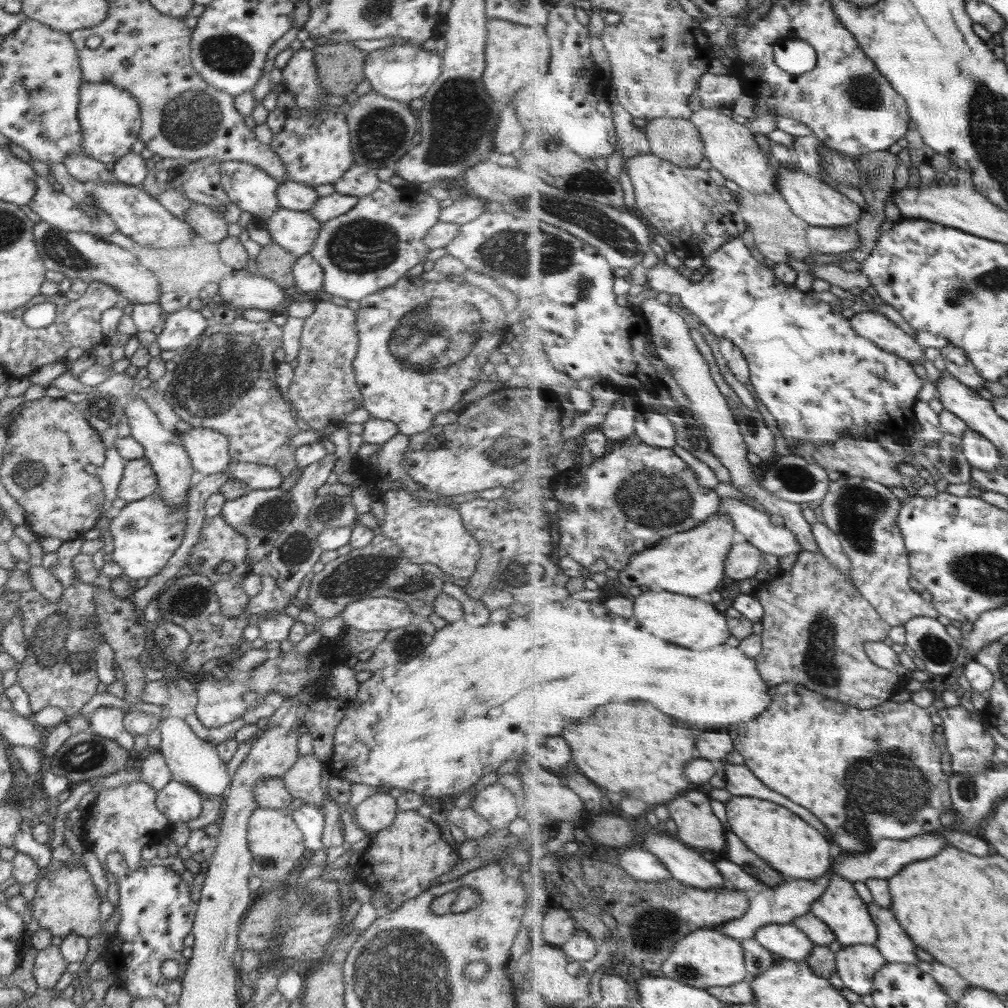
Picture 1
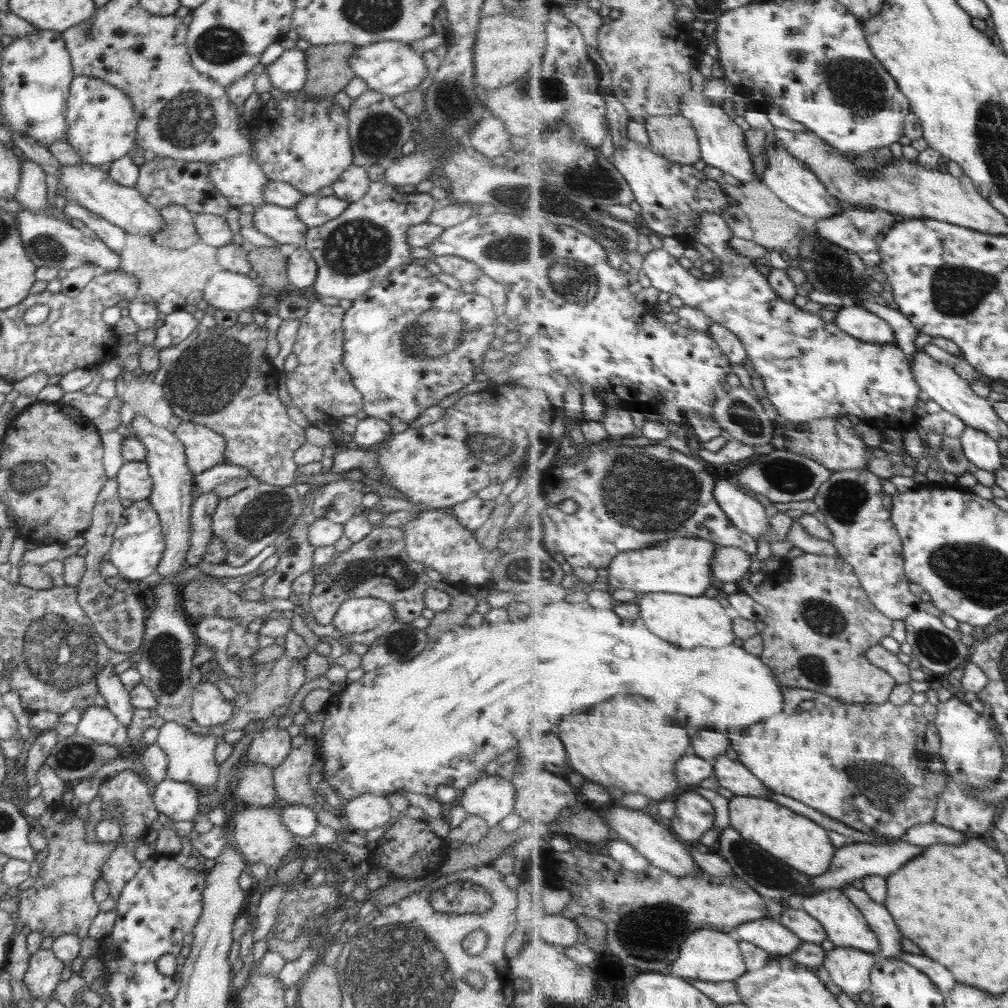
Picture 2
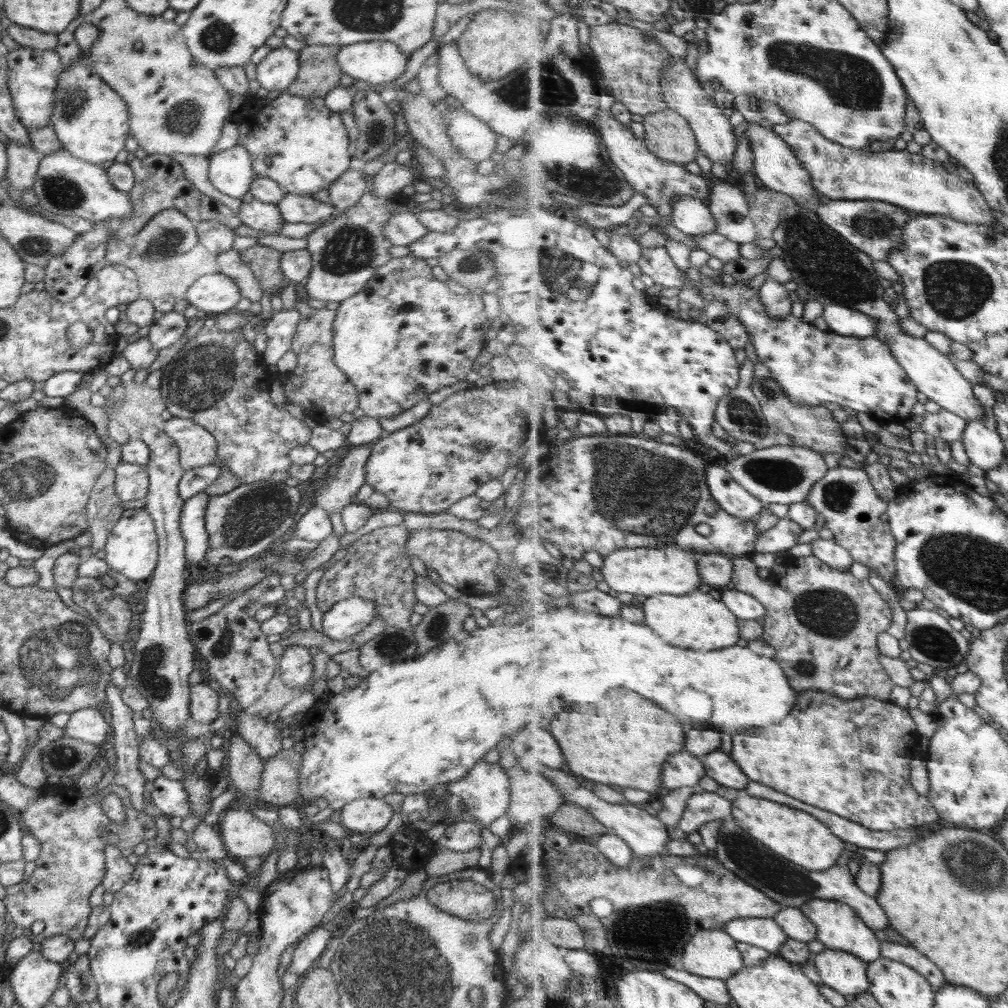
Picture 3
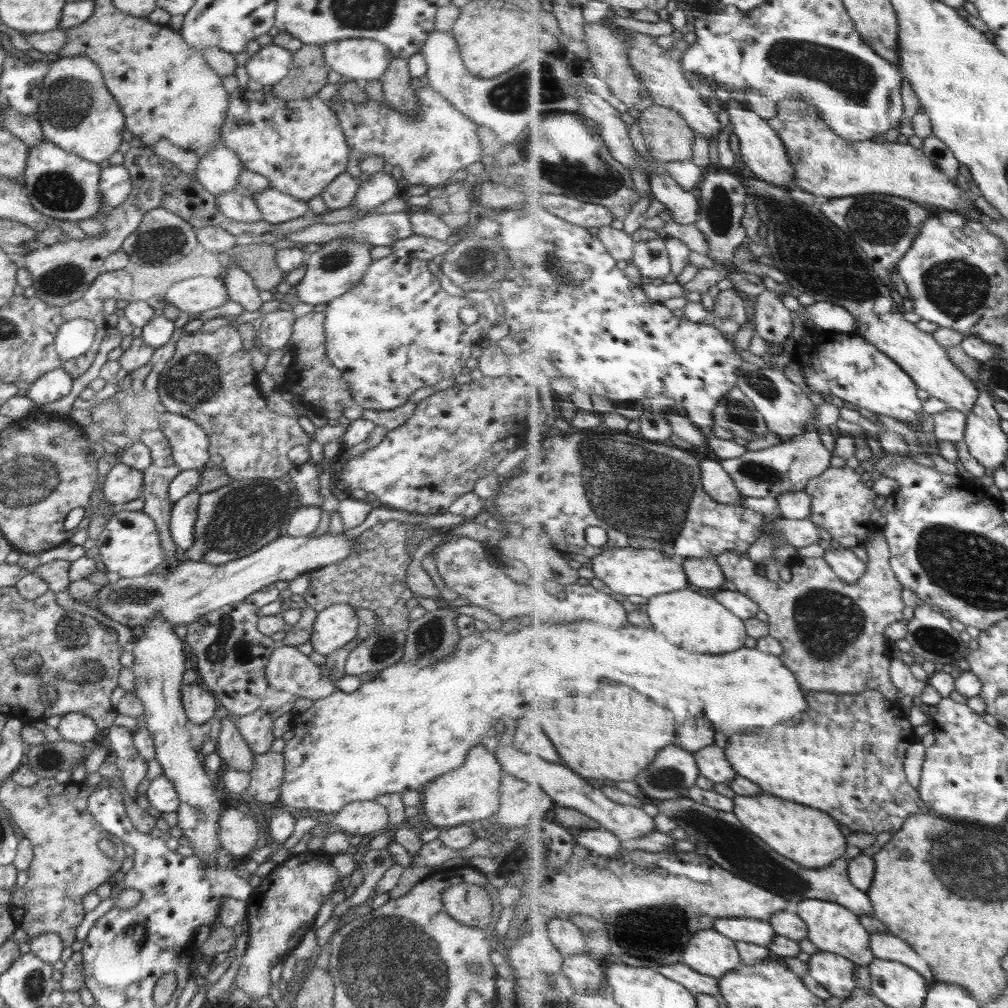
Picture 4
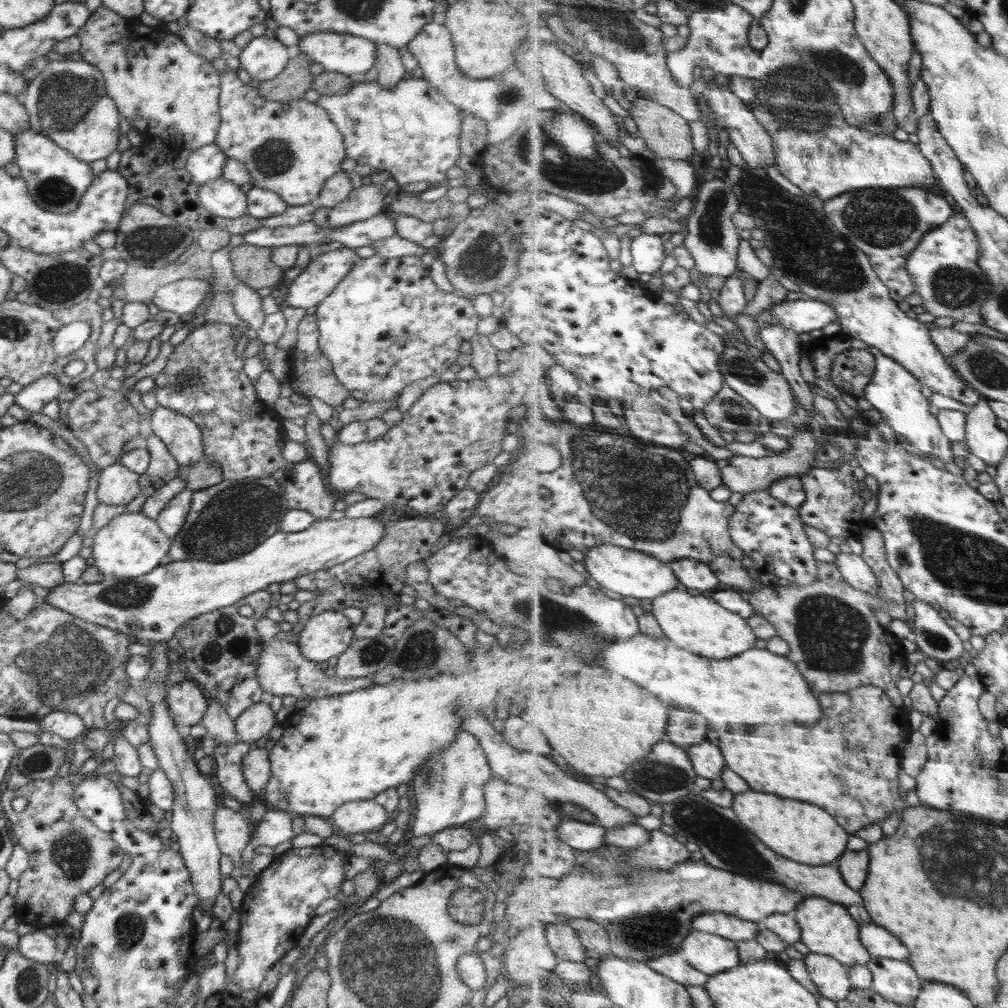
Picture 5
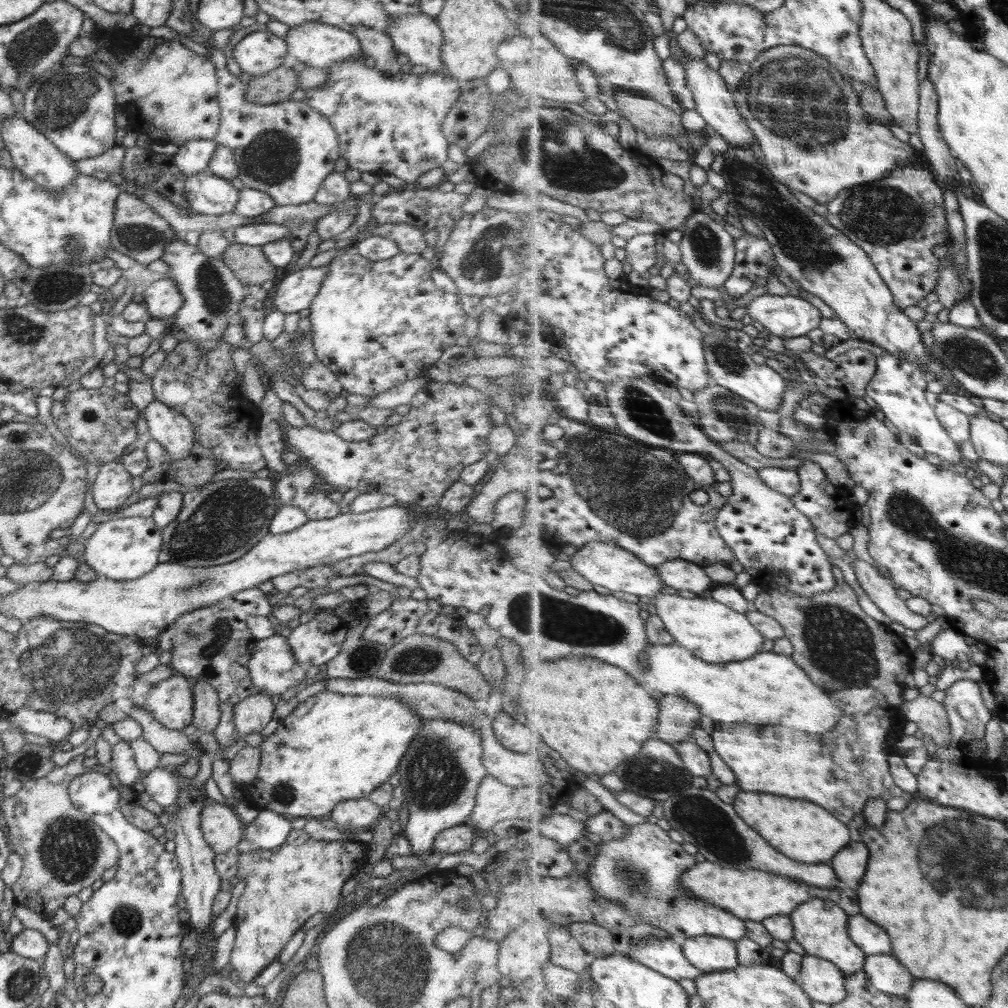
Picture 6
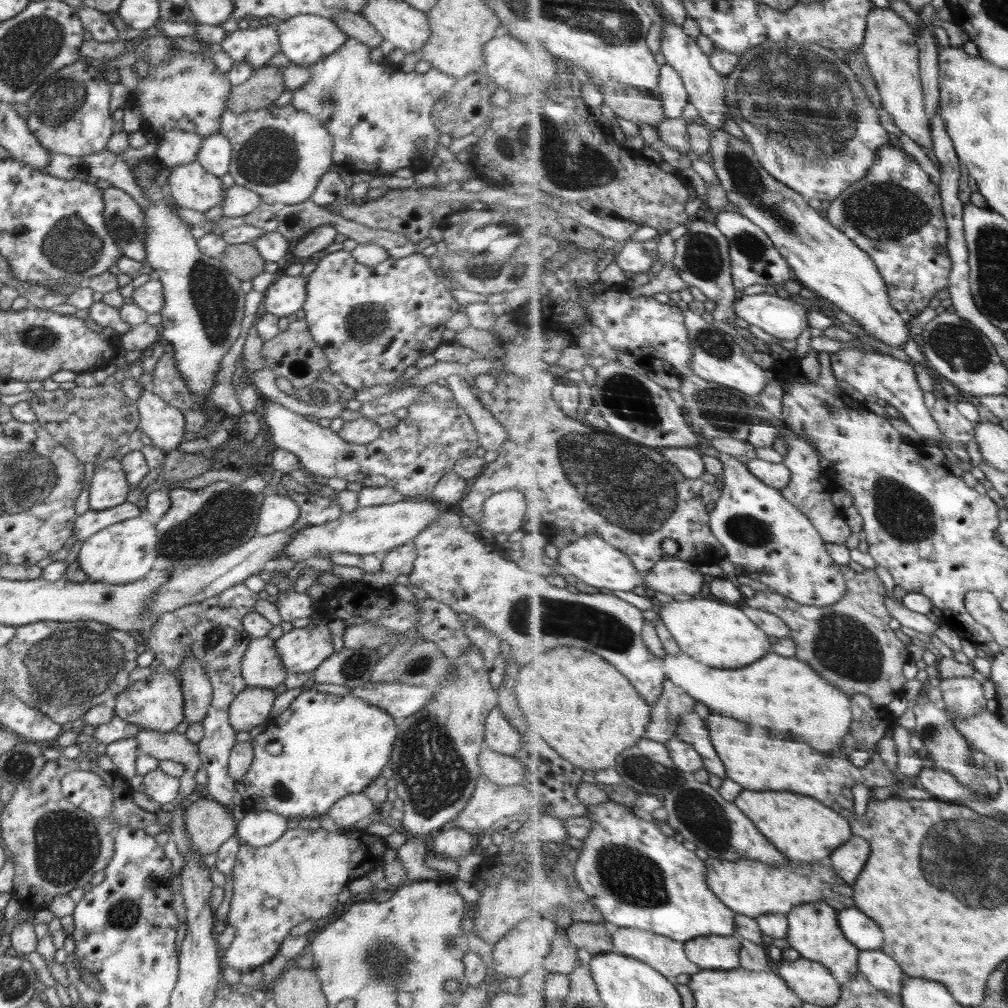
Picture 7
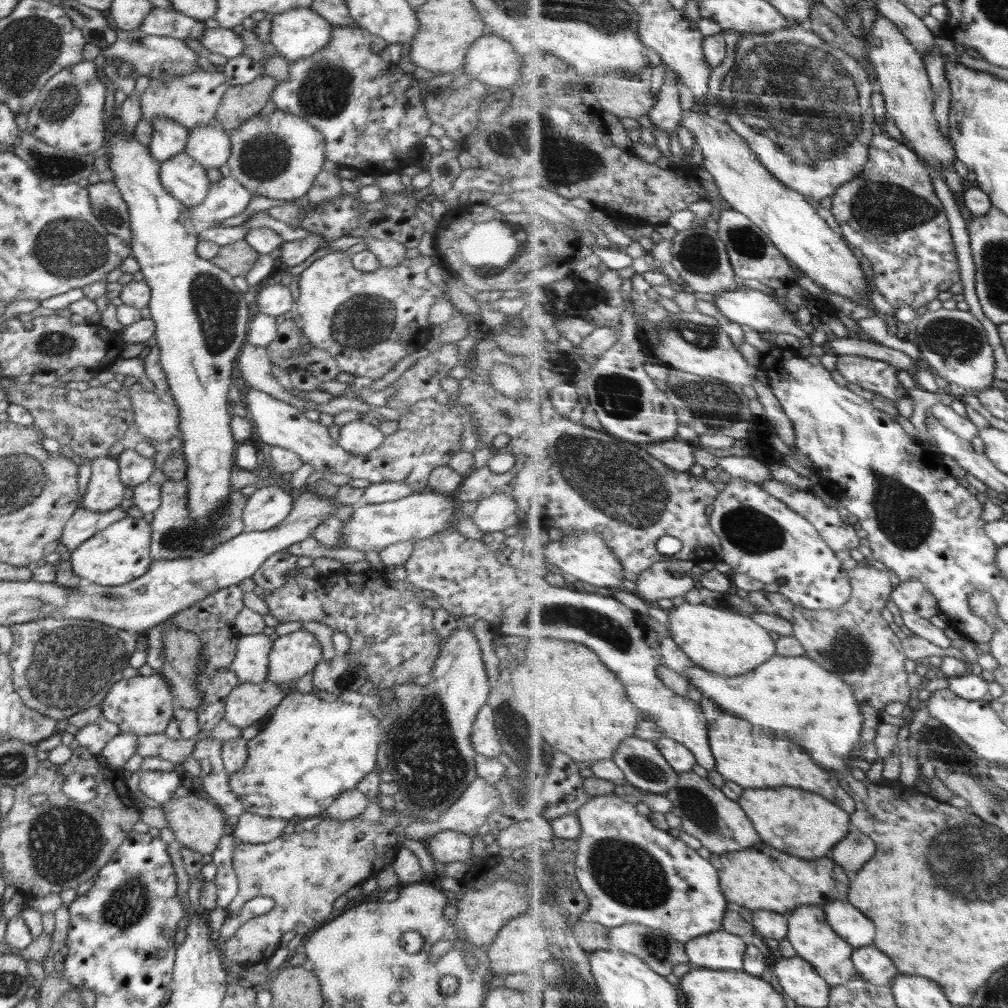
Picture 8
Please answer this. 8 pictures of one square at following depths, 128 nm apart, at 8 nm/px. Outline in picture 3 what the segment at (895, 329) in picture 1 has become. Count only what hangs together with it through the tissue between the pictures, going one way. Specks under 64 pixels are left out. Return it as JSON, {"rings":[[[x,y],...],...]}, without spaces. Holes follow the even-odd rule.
{"rings":[[[840,303],[825,305],[821,323],[844,336],[876,337],[879,329],[878,319]]]}

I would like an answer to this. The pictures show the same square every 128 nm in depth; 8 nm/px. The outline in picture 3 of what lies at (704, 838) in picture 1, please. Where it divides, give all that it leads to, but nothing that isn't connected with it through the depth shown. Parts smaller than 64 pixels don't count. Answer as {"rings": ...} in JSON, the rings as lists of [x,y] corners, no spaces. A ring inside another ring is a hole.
{"rings":[[[704,790],[702,793],[696,793],[690,799],[681,828],[686,835],[692,834],[703,824],[732,816],[733,808],[734,801],[728,800],[716,792]]]}

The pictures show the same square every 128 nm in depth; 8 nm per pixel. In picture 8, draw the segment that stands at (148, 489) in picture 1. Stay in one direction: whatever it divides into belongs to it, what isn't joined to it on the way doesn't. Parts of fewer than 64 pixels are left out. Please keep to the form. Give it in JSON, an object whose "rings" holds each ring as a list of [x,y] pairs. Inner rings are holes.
{"rings":[[[102,456],[91,460],[91,478],[81,500],[85,508],[106,512],[119,506],[129,488],[120,480],[116,457]]]}

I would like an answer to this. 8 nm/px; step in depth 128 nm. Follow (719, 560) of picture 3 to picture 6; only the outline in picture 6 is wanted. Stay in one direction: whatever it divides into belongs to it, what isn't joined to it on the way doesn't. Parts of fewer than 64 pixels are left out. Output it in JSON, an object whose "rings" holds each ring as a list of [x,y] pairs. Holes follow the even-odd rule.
{"rings":[[[684,559],[665,562],[658,569],[667,586],[678,590],[690,590],[698,596],[710,590],[715,582],[715,579],[708,576],[705,567]]]}

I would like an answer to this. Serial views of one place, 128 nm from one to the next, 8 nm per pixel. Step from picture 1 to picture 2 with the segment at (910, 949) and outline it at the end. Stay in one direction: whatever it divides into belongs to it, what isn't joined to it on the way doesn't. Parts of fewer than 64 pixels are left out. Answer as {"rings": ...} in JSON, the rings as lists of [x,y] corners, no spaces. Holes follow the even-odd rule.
{"rings":[[[849,884],[842,889],[859,906],[859,909],[863,911],[872,928],[876,931],[876,934],[879,934],[879,939],[883,944],[883,949],[879,956],[899,958],[906,951],[903,945],[904,934],[900,932],[894,916],[890,914],[891,910],[885,903],[876,902],[872,899],[871,895],[864,888],[856,888],[856,886]]]}

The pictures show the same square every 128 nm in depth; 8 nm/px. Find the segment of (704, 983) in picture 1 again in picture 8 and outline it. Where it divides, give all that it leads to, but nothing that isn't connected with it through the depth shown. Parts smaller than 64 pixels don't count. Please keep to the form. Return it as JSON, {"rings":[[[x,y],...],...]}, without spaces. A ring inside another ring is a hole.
{"rings":[[[722,929],[688,942],[687,953],[693,970],[708,968],[742,971],[748,947],[746,938]]]}

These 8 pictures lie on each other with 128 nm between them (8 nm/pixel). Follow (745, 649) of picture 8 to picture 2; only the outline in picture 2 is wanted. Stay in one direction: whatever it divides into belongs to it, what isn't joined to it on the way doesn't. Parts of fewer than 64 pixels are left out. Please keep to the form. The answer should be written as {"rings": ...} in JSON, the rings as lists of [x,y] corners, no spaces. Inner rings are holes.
{"rings":[[[648,593],[641,600],[641,617],[656,634],[664,640],[676,642],[684,648],[722,648],[734,644],[736,632],[734,630],[734,613],[724,608],[720,602],[710,596],[688,596],[678,593]]]}

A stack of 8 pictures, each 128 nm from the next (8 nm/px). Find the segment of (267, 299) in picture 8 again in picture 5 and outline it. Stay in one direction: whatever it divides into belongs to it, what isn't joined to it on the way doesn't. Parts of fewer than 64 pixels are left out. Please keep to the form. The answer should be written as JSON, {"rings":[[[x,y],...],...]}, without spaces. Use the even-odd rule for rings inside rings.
{"rings":[[[348,247],[320,253],[306,269],[292,280],[286,302],[294,308],[319,305],[344,280],[359,259]]]}

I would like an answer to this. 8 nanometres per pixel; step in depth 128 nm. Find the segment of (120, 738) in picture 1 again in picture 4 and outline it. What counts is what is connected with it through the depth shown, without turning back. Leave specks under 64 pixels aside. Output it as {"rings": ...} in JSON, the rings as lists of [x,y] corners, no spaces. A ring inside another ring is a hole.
{"rings":[[[66,713],[63,714],[57,730],[63,740],[88,745],[92,740],[98,739],[96,732],[99,728],[85,713]]]}

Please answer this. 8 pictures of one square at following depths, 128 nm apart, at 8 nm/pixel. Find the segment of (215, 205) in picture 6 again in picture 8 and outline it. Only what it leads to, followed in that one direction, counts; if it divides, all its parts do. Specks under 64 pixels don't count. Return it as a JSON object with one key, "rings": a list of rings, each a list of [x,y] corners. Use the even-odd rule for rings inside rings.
{"rings":[[[180,152],[161,164],[162,187],[184,207],[191,209],[206,200],[210,180],[205,171],[194,158]]]}

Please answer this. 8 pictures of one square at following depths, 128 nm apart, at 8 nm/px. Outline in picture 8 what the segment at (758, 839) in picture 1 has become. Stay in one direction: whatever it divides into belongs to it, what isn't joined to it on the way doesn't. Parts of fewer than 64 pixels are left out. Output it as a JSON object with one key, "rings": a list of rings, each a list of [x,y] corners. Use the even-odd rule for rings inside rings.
{"rings":[[[782,786],[772,790],[746,790],[738,801],[744,810],[748,810],[748,816],[756,822],[760,836],[768,844],[800,858],[828,856],[828,852],[854,830],[851,812],[820,794],[802,788]]]}

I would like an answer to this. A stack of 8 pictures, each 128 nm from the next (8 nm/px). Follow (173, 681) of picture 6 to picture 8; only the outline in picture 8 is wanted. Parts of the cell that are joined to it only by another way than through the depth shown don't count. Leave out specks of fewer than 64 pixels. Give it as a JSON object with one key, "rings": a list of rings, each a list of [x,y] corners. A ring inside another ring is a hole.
{"rings":[[[158,672],[153,676],[138,675],[116,682],[106,694],[101,704],[101,716],[118,725],[122,733],[134,734],[137,737],[144,734],[162,734],[173,718],[174,696],[168,682]]]}

